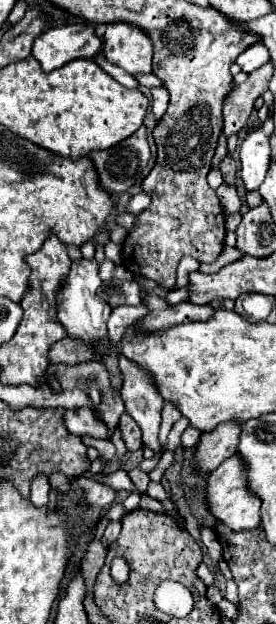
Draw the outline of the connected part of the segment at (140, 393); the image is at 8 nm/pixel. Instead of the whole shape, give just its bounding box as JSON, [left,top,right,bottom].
[119,355,163,451]

